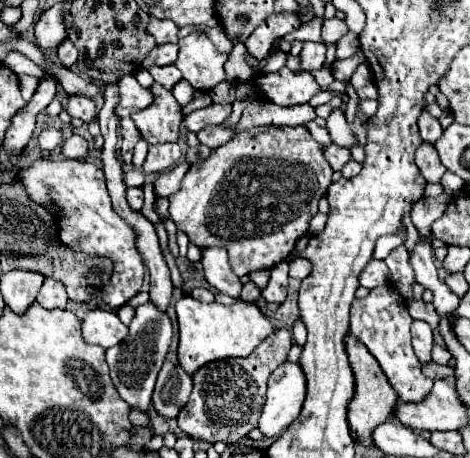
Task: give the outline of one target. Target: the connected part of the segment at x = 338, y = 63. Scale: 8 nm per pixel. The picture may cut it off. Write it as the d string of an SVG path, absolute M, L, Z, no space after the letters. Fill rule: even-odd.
M356 53L350 59L334 59L332 61L332 73L340 81L348 81L356 69L356 65L362 61L362 53Z

